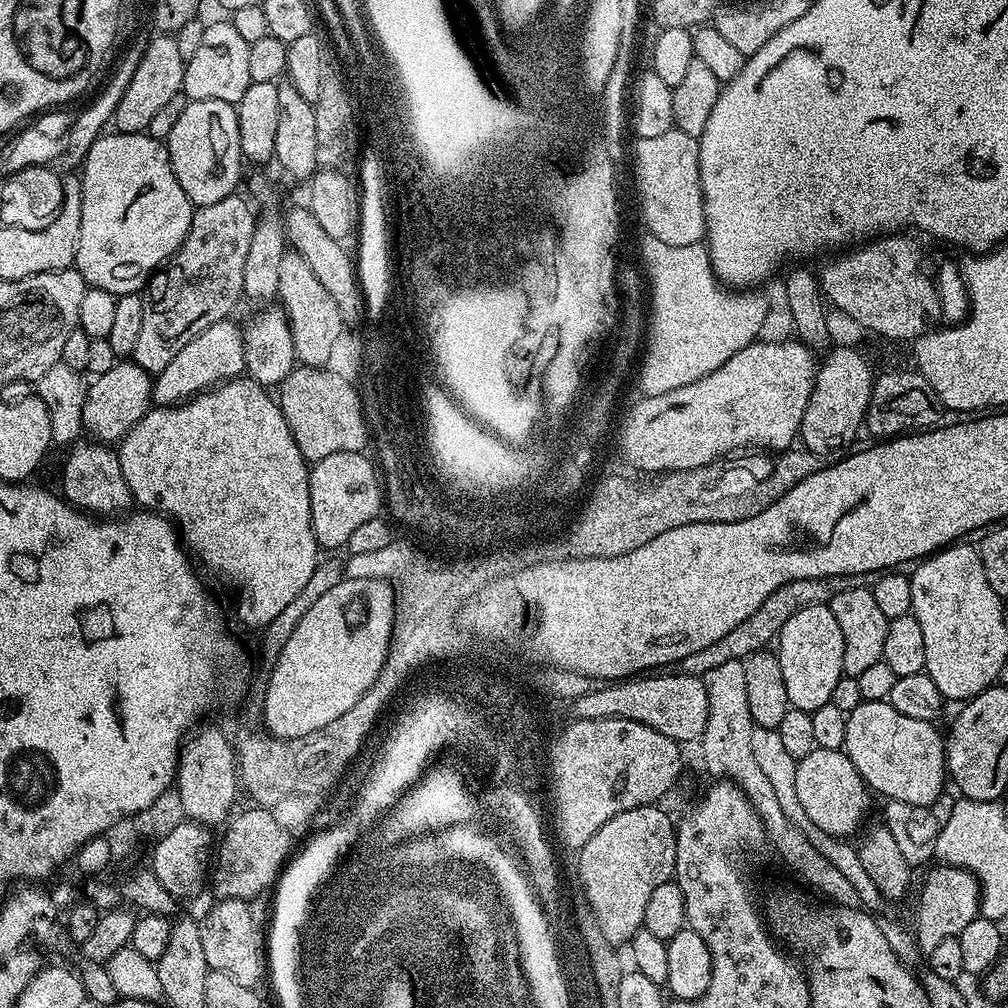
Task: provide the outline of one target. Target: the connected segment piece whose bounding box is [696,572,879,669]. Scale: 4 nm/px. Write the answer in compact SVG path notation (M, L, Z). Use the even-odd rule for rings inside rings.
M867 572L866 574L856 575L834 575L826 580L806 579L795 580L795 582L780 587L778 591L770 596L766 602L750 616L750 618L739 623L734 630L724 632L724 636L719 636L712 640L710 646L696 648L697 657L701 658L703 669L712 668L726 661L743 659L752 651L763 649L769 645L778 635L781 627L797 612L806 605L816 605L829 603L833 597L843 591L871 588L877 580L879 573ZM768 643L769 644L766 644Z

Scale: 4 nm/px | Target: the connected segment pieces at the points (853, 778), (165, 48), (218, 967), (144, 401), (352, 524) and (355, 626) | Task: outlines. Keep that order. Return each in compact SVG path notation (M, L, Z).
M816 748L806 754L806 758L797 760L794 787L798 789L798 802L802 802L805 821L825 832L826 837L852 838L861 831L868 812L870 789L844 751Z
M153 35L149 45L146 46L146 52L142 54L142 60L134 73L134 78L122 94L117 110L111 118L115 131L147 133L150 121L157 116L158 109L166 106L170 98L181 95L184 87L185 63L182 54L178 51L175 35Z
M221 899L199 921L202 934L202 950L206 954L209 969L226 974L228 980L238 982L238 986L259 989L266 980L266 936L256 925L253 905L246 900Z
M117 362L106 374L95 377L87 385L82 408L83 431L100 442L119 442L124 435L148 413L152 404L153 377L142 366L131 362Z
M339 452L315 461L308 474L308 485L312 529L321 549L343 549L356 527L380 516L385 503L381 473L376 473L371 458L364 452Z
M341 578L332 584L304 613L292 628L292 633L281 643L281 653L270 675L265 696L265 726L273 736L289 742L300 742L303 736L322 731L337 720L358 698L374 686L388 656L388 641L397 623L397 597L392 597L393 585L387 579L351 580Z

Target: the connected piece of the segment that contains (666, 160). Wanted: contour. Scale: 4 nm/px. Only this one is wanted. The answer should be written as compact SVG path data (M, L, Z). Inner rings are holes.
M674 126L666 134L636 140L634 146L636 146L634 159L639 163L639 182L643 191L644 212L647 213L647 231L666 246L680 247L701 243L705 239L706 229L704 227L704 195L700 189L699 139Z

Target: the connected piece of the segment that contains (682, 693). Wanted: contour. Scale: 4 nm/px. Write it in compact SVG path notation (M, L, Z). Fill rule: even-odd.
M640 674L635 678L610 682L593 687L592 692L574 701L575 715L582 720L594 718L626 718L630 722L642 722L658 734L677 742L699 741L708 716L707 692L703 679L696 676L660 676L664 674Z

